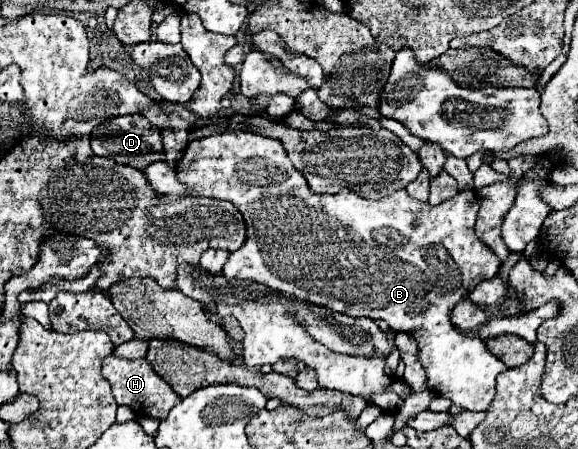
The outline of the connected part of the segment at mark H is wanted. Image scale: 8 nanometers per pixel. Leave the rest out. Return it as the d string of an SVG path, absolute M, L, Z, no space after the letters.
M109 354L101 362L101 376L111 384L115 400L119 404L129 406L137 416L151 416L151 418L163 420L169 414L169 410L173 408L173 404L177 404L181 400L173 392L173 388L153 372L153 368L149 366L149 362L145 358L125 360L115 354Z

